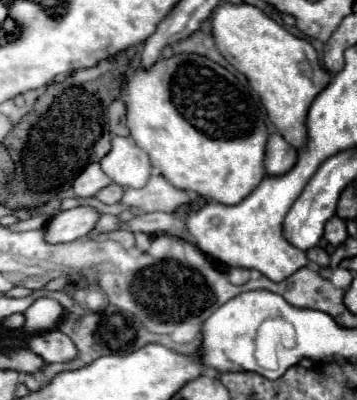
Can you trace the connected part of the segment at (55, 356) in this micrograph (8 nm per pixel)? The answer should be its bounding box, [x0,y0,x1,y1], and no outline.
[29,330,79,364]

